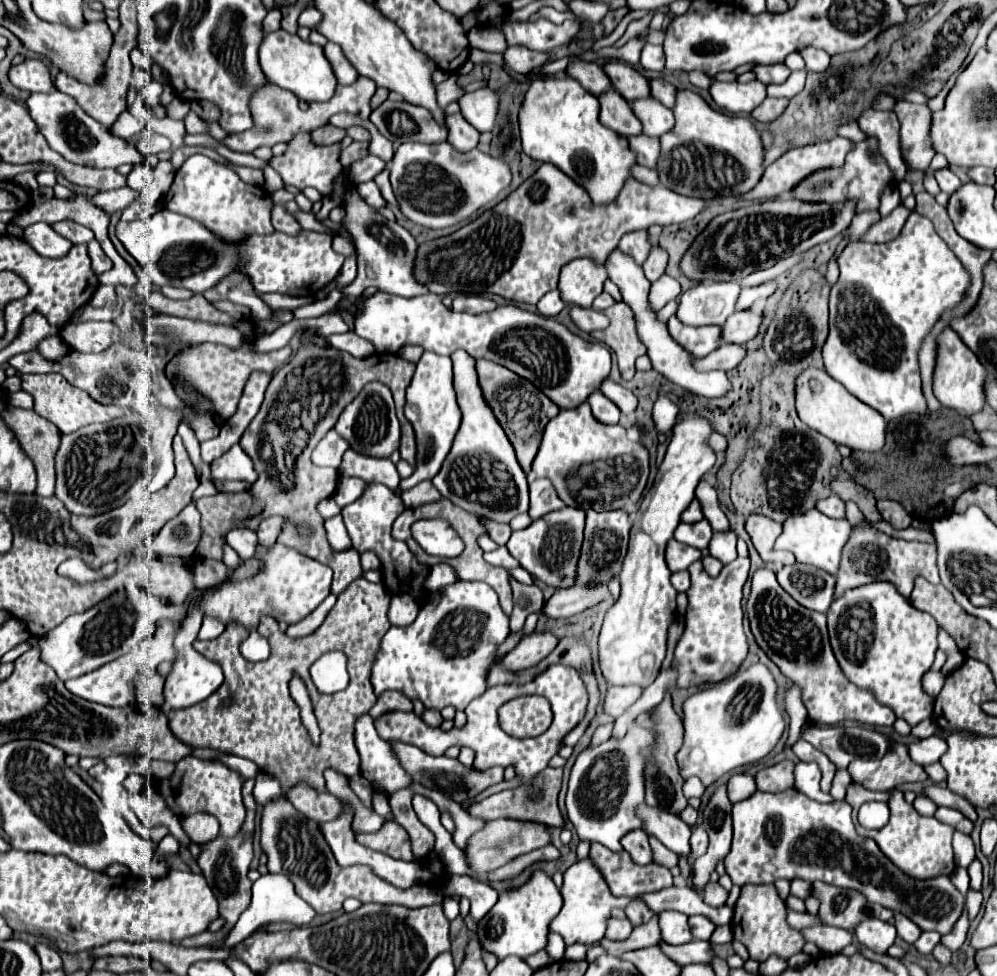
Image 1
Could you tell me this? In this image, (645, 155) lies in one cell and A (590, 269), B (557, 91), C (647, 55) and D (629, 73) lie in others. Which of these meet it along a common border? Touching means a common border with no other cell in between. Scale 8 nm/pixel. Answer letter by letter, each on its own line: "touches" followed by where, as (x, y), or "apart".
A: apart
B: touches (632, 150)
C: apart
D: apart

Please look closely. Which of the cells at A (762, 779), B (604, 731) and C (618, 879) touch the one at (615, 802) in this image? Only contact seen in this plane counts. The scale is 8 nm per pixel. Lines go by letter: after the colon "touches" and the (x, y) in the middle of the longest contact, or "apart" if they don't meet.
A: apart
B: touches (600, 743)
C: touches (607, 847)

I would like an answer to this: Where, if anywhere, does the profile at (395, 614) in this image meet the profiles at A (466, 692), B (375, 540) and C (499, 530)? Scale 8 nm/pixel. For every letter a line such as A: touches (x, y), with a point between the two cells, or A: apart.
A: touches (412, 621)
B: touches (408, 594)
C: apart

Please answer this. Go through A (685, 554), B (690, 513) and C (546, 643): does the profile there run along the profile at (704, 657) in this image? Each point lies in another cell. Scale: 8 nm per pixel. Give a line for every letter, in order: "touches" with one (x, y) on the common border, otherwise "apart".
A: touches (694, 562)
B: apart
C: apart

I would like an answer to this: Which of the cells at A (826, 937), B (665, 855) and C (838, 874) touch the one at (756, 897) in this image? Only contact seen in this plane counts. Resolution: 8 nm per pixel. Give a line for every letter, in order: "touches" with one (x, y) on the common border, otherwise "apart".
A: touches (804, 936)
B: apart
C: touches (757, 884)

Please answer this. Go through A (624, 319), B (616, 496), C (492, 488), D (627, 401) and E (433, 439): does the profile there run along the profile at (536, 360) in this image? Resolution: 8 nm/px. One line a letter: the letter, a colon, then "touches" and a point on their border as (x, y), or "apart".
A: touches (603, 343)
B: touches (573, 407)
C: touches (466, 352)
D: touches (601, 381)
E: touches (436, 352)

